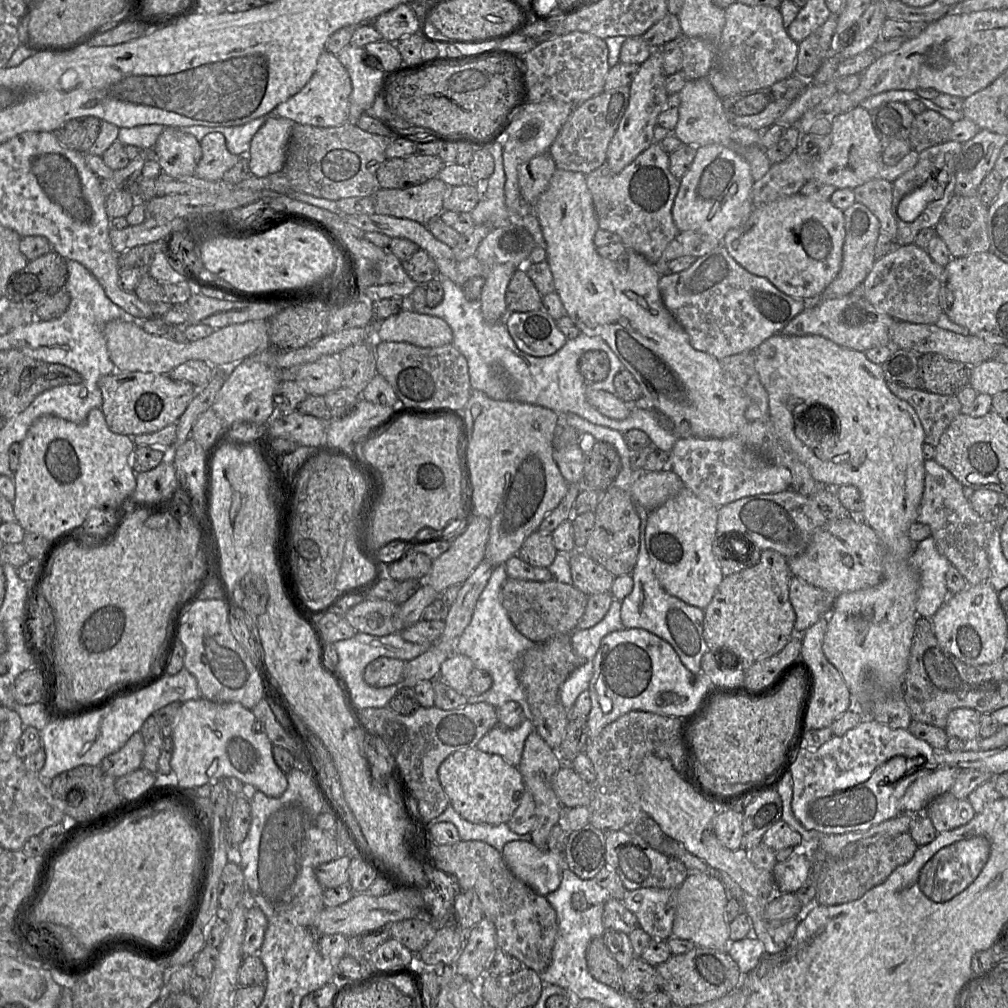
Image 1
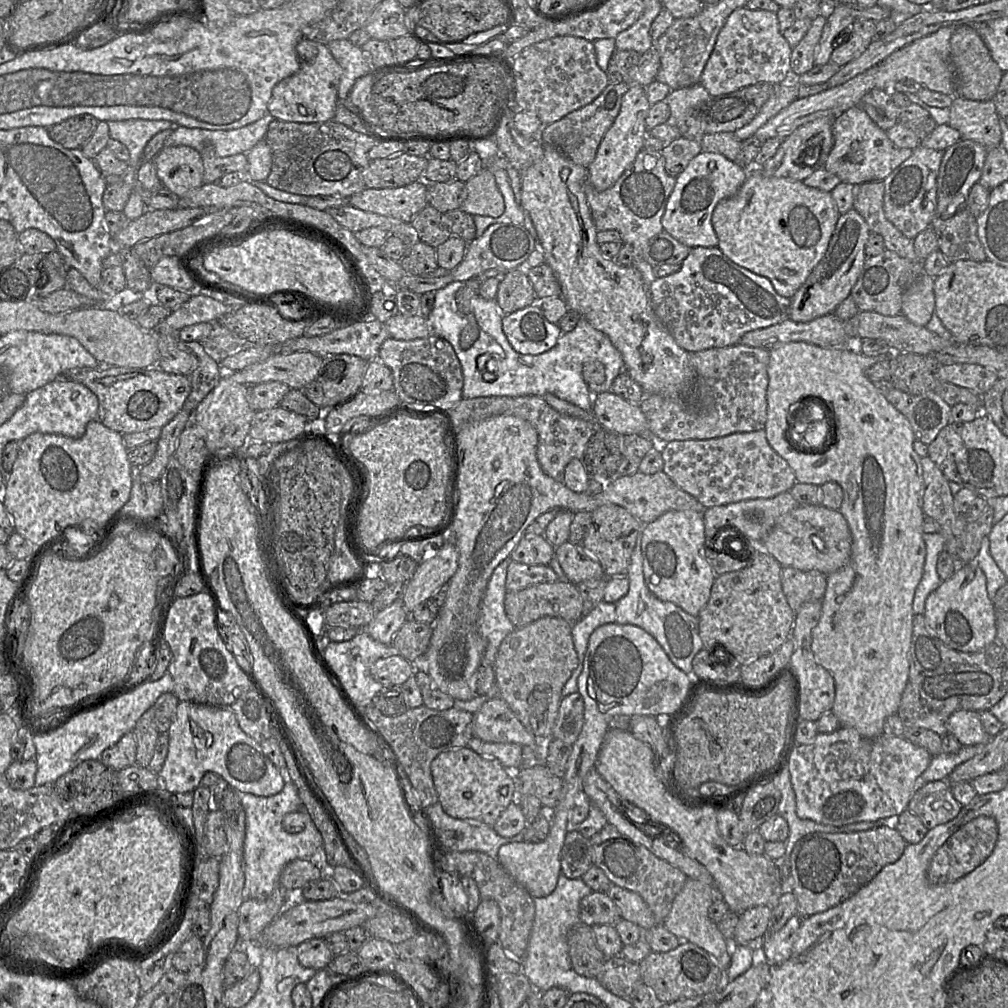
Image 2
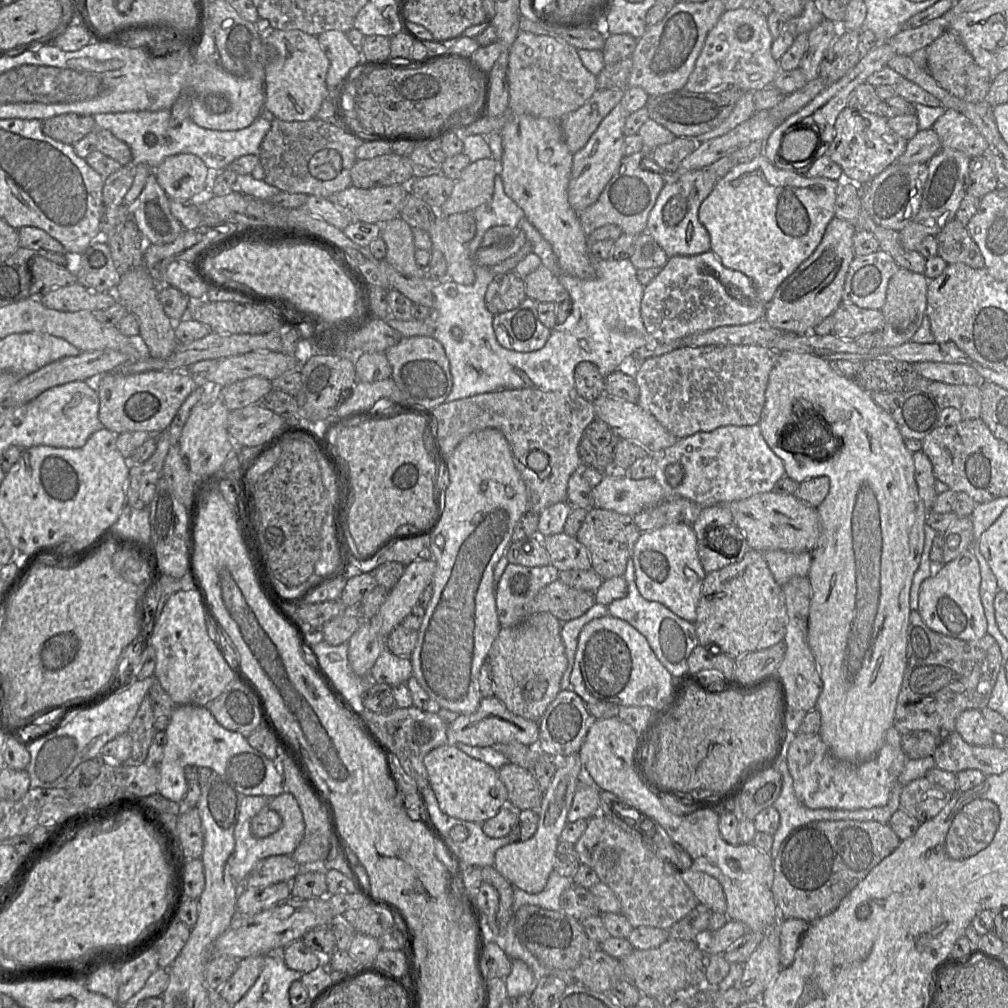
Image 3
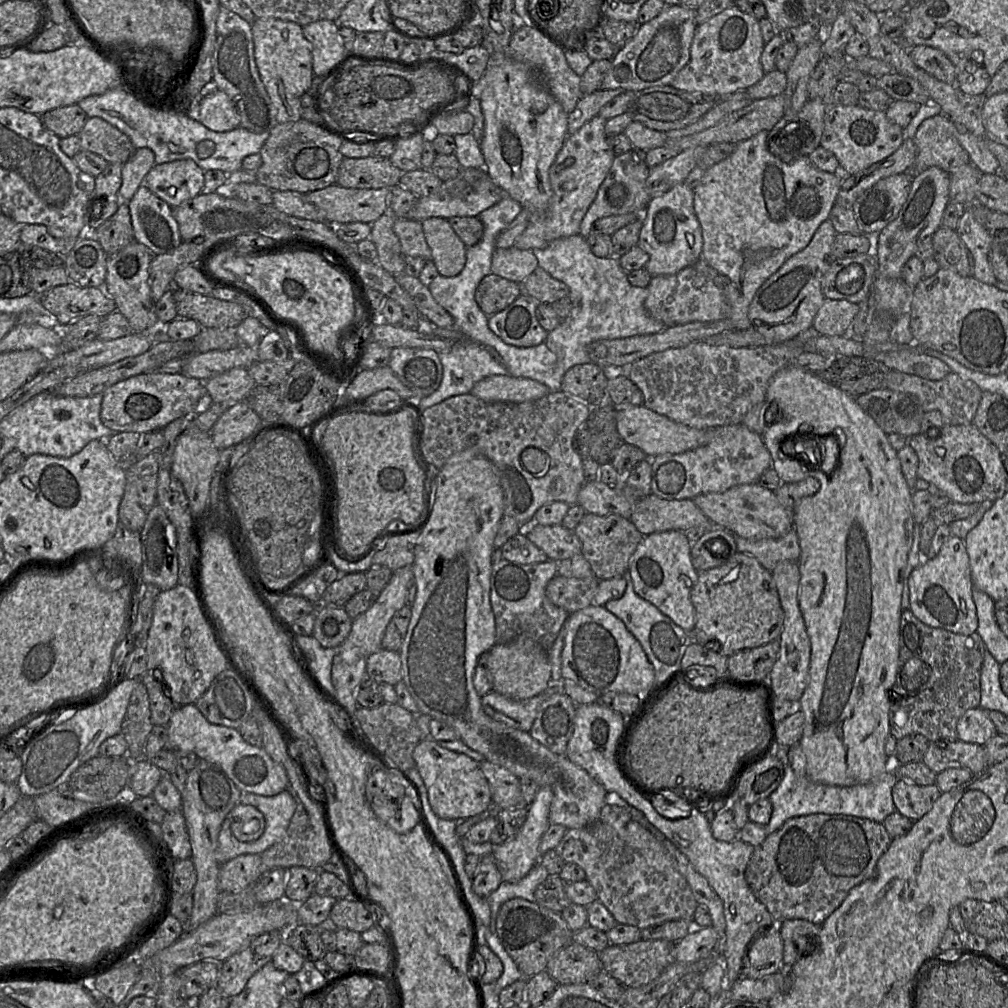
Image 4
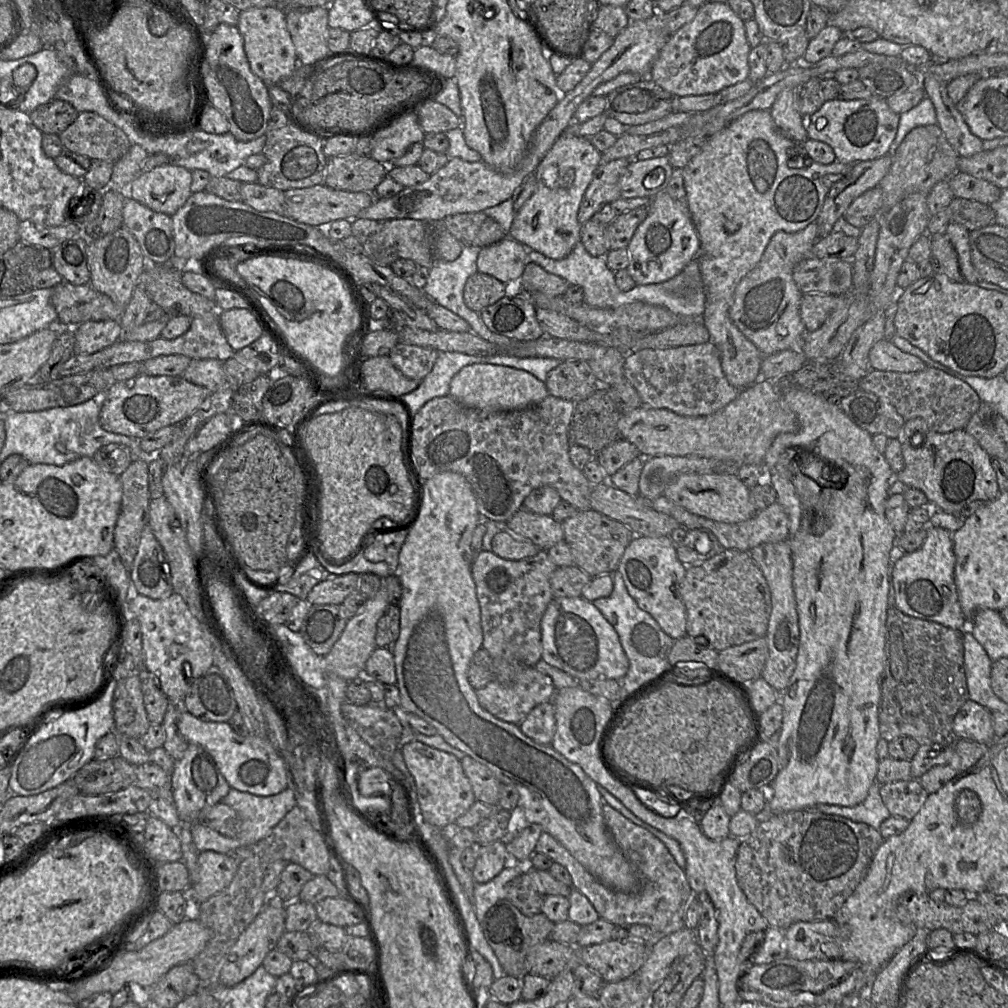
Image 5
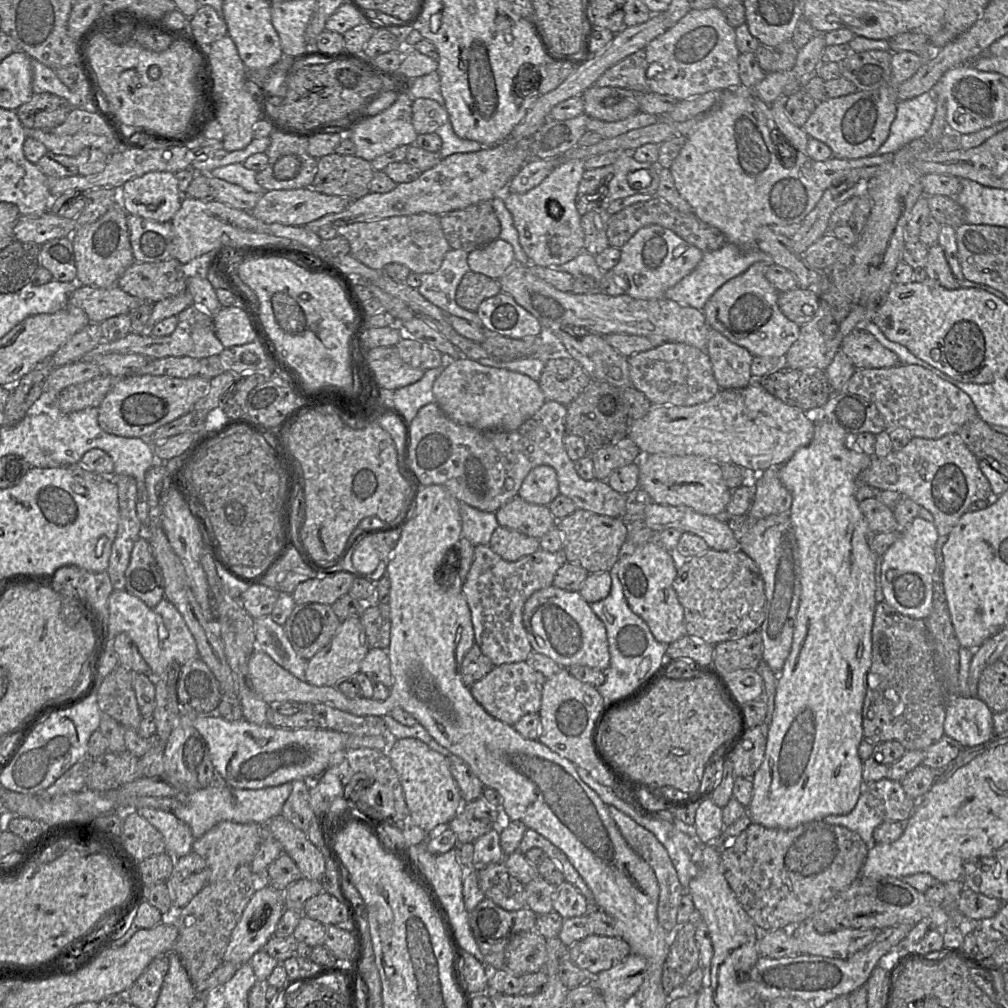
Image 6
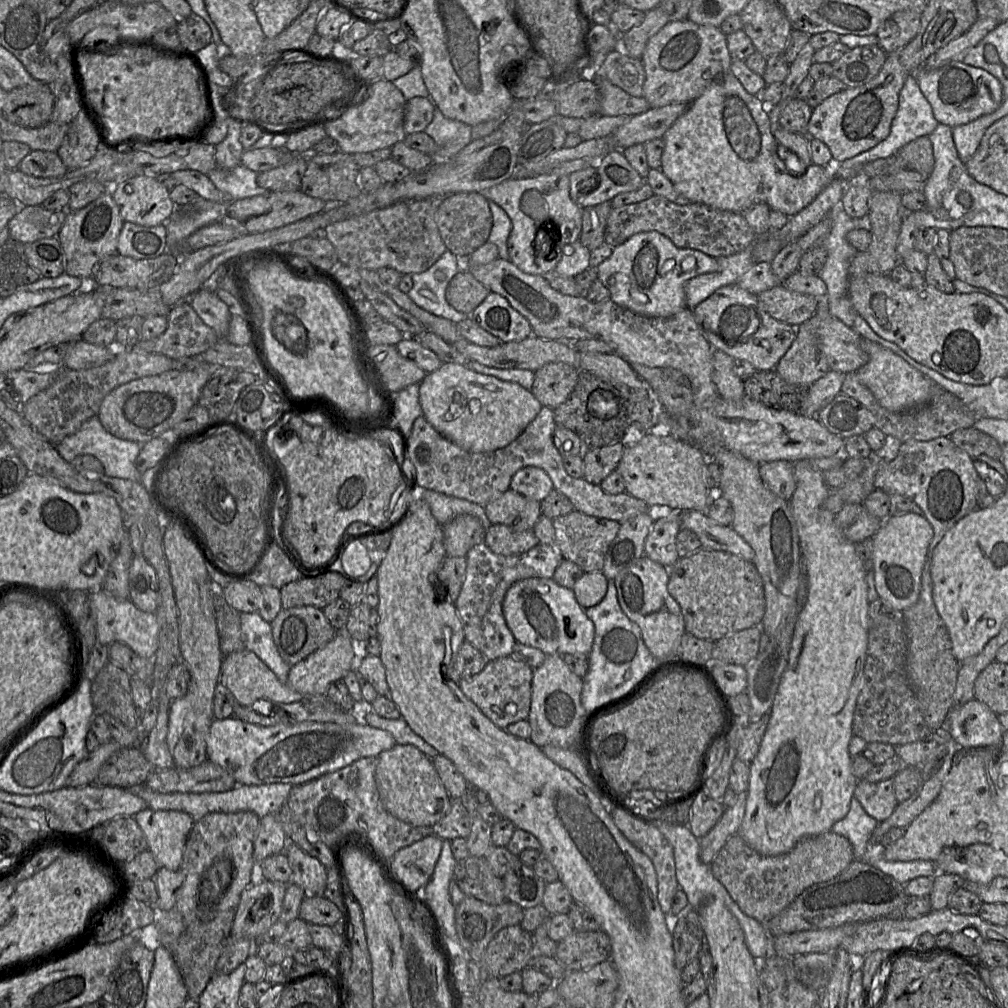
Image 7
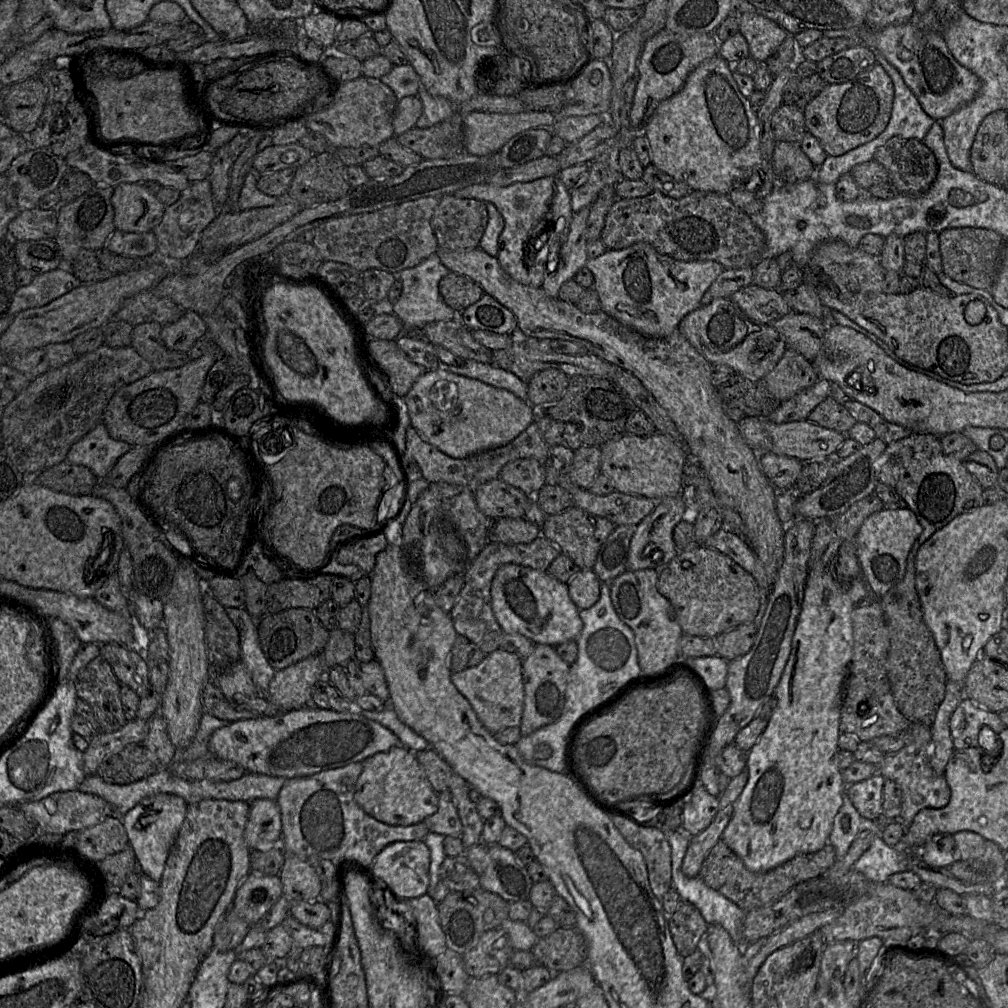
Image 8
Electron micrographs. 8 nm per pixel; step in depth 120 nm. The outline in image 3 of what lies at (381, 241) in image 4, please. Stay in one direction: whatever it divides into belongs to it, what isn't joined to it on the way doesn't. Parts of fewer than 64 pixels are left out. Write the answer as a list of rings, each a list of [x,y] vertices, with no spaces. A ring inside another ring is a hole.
[[[397,217],[382,224],[380,237],[387,247],[384,260],[405,275],[426,279],[426,269],[415,262],[413,231],[407,222]]]

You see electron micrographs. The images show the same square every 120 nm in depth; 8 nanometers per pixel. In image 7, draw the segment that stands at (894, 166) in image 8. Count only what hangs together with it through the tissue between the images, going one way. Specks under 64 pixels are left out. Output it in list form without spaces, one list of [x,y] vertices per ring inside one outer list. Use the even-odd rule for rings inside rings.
[[[921,136],[903,146],[896,157],[903,163],[903,168],[915,170],[923,175],[930,175],[934,166],[933,147],[929,136]]]

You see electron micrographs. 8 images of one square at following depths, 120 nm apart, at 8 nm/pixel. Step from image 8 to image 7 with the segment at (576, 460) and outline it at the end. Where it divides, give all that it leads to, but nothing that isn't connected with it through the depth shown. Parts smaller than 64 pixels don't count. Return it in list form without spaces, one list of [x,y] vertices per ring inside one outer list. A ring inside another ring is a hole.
[[[616,443],[593,450],[584,450],[581,454],[584,465],[583,478],[592,484],[599,485],[617,468],[625,447],[623,443]]]

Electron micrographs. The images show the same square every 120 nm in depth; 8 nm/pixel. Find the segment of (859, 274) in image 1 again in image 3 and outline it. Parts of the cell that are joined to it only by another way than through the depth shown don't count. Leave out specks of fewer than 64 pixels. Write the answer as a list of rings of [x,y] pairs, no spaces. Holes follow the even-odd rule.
[[[833,217],[815,251],[776,289],[766,305],[764,319],[784,333],[804,334],[836,310],[842,303],[846,275],[853,259],[853,235],[858,227]]]

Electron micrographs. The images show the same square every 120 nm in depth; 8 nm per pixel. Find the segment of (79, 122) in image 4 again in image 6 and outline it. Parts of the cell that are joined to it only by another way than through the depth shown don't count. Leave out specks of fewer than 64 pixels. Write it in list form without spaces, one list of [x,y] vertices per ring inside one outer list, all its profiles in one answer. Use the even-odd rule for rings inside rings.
[[[34,93],[31,100],[17,108],[16,113],[25,128],[54,128],[61,125],[73,108],[69,102],[51,93]]]

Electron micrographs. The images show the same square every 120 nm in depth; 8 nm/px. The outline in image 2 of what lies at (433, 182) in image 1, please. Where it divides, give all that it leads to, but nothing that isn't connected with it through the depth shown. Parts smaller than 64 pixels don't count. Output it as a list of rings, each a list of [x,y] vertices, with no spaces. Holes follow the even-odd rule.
[[[424,180],[398,188],[365,188],[351,196],[348,204],[366,212],[410,223],[428,205],[427,190],[428,184]]]

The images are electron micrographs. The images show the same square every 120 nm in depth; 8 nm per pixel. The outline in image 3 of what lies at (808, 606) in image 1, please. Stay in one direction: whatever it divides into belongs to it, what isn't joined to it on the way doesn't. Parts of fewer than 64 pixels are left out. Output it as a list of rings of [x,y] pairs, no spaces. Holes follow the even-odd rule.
[[[768,550],[763,555],[774,579],[781,587],[795,576],[808,577],[811,552]]]

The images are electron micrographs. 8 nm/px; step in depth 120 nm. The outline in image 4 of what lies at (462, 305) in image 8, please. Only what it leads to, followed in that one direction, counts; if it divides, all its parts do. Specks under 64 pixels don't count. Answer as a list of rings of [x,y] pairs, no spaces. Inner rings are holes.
[[[495,274],[485,276],[475,290],[479,308],[492,316],[504,310],[522,294],[522,285]]]

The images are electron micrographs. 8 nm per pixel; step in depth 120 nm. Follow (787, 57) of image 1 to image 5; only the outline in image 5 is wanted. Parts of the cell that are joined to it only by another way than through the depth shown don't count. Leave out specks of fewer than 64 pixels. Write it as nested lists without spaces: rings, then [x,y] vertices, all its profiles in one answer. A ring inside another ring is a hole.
[[[707,1],[691,22],[670,35],[652,65],[649,78],[678,97],[716,94],[749,79],[750,50],[744,21],[727,3]]]

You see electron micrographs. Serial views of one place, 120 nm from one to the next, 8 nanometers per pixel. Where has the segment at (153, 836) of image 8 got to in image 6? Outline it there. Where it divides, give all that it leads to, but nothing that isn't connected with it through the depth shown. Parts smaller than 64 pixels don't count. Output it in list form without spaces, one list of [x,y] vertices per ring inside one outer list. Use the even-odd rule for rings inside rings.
[[[153,808],[136,811],[162,834],[168,855],[178,859],[192,852],[194,837],[191,829],[172,812]]]

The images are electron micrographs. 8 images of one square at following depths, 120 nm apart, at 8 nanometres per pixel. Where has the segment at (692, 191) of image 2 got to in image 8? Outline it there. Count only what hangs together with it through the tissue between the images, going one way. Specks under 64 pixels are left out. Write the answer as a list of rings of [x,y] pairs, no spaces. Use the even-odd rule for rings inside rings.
[[[638,242],[620,250],[607,250],[596,258],[588,258],[585,267],[594,276],[593,288],[600,299],[600,310],[640,334],[653,338],[669,336],[686,315],[701,307],[703,294],[725,270],[718,262],[711,260],[693,262],[675,260],[658,253],[645,242]]]

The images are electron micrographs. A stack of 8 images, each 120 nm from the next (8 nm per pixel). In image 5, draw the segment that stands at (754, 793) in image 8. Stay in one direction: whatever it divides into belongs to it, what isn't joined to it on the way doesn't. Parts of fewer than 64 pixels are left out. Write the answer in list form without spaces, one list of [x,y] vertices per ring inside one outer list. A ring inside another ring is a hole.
[[[787,388],[781,390],[781,397],[789,408],[795,412],[800,422],[800,429],[794,433],[781,433],[769,447],[765,460],[766,480],[777,493],[777,502],[781,504],[789,517],[789,535],[793,561],[793,590],[797,604],[800,641],[796,657],[796,668],[788,686],[779,693],[783,707],[782,727],[776,744],[778,751],[779,772],[767,788],[767,802],[773,814],[804,810],[816,804],[838,806],[856,806],[863,802],[870,787],[876,781],[879,759],[876,746],[881,739],[879,731],[878,710],[881,700],[881,681],[884,677],[884,646],[886,635],[886,618],[888,609],[888,592],[891,586],[889,554],[895,545],[897,534],[885,516],[885,502],[889,497],[888,489],[894,478],[894,472],[884,455],[873,445],[872,435],[857,426],[839,407],[823,397],[808,390]]]

